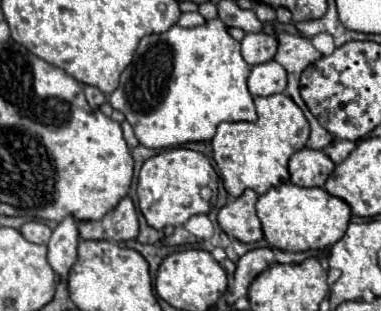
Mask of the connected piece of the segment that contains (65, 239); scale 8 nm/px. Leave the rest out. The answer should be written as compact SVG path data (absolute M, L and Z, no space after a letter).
M65 218L55 230L47 244L47 260L53 268L53 272L59 278L67 278L73 262L77 260L77 244L79 244L79 232L77 222L73 218Z

